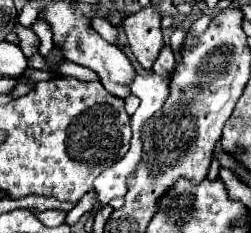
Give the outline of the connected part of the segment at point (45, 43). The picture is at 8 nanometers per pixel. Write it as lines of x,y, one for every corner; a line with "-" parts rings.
36,22
36,24
32,26
32,30
38,34
38,38
40,38
40,42
42,42
42,56
48,56
48,54
52,52
52,48
54,48
50,26
48,26
46,22

